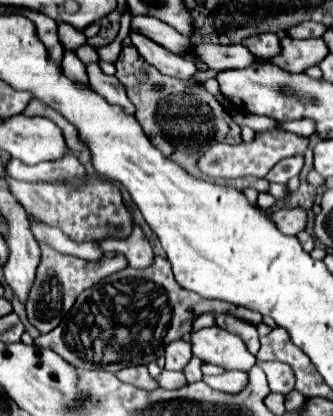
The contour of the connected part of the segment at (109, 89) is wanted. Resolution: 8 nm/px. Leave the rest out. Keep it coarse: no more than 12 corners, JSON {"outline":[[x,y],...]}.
{"outline":[[96,63],[86,67],[90,85],[112,105],[134,115],[124,85],[104,75]]}

